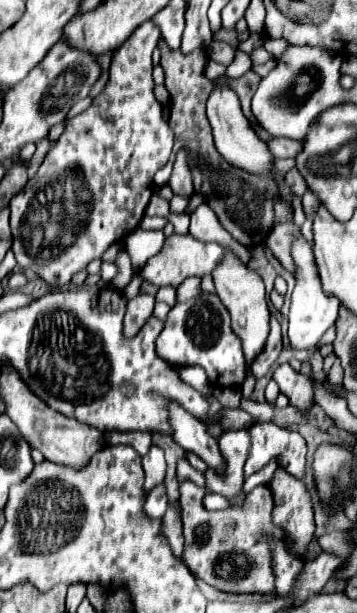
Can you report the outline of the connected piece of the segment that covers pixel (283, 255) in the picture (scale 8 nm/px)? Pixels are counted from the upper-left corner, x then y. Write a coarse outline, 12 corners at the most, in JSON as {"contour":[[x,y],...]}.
{"contour":[[277,222],[267,246],[285,270],[293,272],[291,242],[295,226]]}

